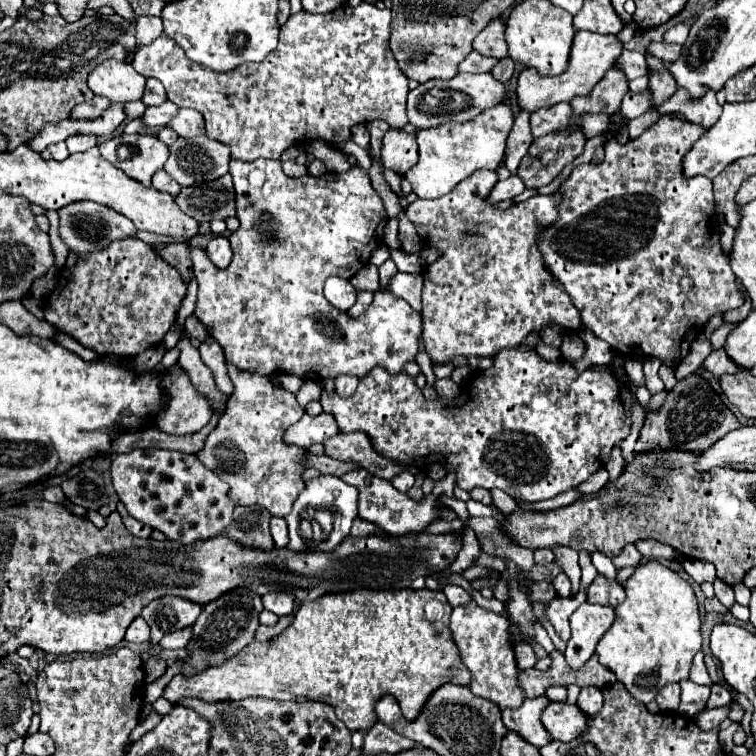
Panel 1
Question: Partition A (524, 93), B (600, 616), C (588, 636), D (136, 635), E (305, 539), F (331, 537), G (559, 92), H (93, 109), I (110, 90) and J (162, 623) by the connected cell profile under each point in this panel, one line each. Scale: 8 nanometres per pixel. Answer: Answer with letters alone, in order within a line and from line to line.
A G
B C
D
E F
H
I
J

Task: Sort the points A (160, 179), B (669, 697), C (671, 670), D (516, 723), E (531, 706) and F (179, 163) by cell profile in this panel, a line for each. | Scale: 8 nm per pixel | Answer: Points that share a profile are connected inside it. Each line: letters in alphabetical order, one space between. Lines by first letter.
A
B
C
D E
F

